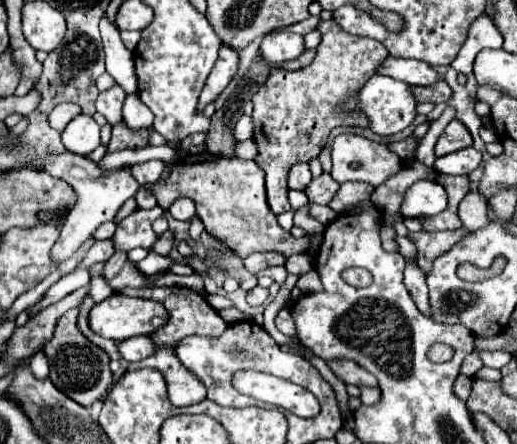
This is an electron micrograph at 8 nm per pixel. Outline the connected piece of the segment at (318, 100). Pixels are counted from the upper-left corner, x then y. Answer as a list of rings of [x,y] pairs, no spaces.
[[[320,20],[316,30],[322,34],[322,42],[316,48],[314,62],[298,72],[272,70],[264,86],[252,98],[254,140],[258,146],[254,162],[266,174],[268,204],[274,214],[290,210],[286,178],[292,164],[318,158],[332,128],[342,124],[368,126],[362,114],[336,116],[334,106],[338,106],[346,94],[360,90],[370,80],[370,76],[376,74],[380,62],[388,56],[388,50],[380,42],[374,42],[374,38],[350,36],[334,20]]]

